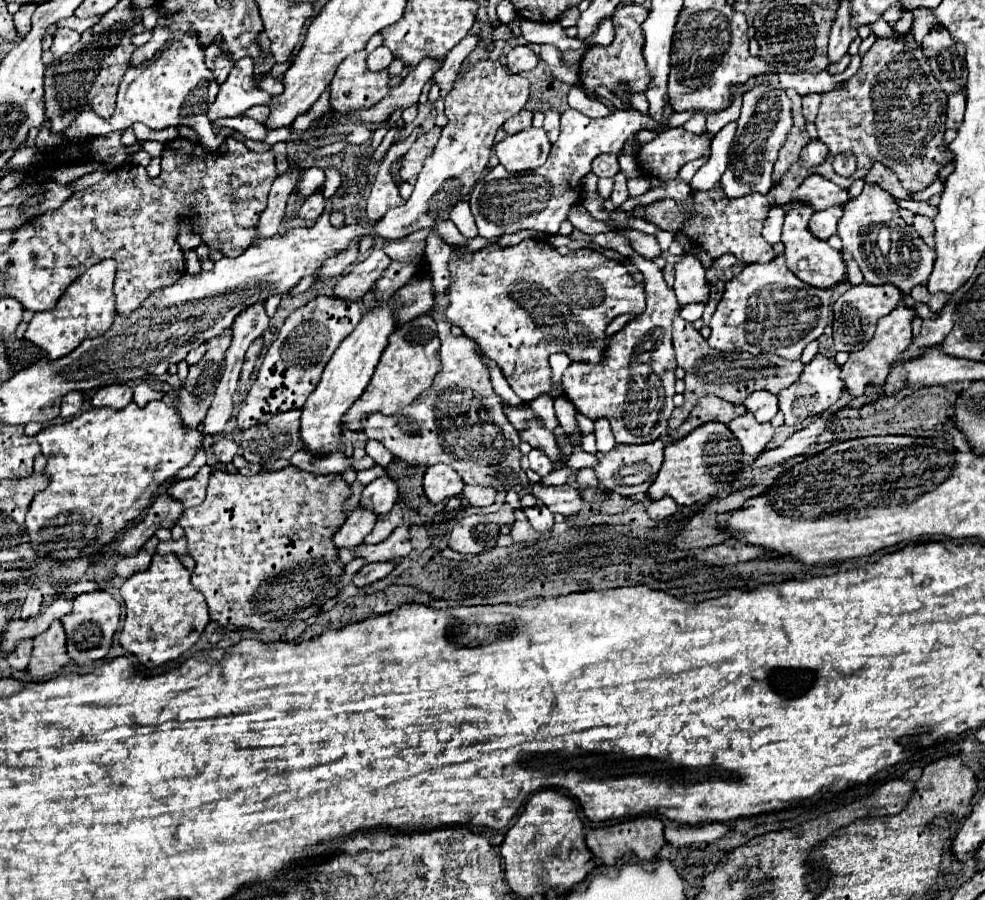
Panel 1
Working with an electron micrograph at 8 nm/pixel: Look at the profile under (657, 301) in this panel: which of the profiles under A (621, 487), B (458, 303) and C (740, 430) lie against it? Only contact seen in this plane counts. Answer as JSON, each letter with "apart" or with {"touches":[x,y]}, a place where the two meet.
{"A":{"touches":[640,443]},"B":{"touches":[595,363]},"C":"apart"}

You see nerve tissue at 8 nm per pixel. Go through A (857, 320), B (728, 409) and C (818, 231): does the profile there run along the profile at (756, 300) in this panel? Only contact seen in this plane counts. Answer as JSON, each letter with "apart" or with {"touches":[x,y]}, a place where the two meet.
{"A":{"touches":[830,313]},"B":"apart","C":"apart"}

